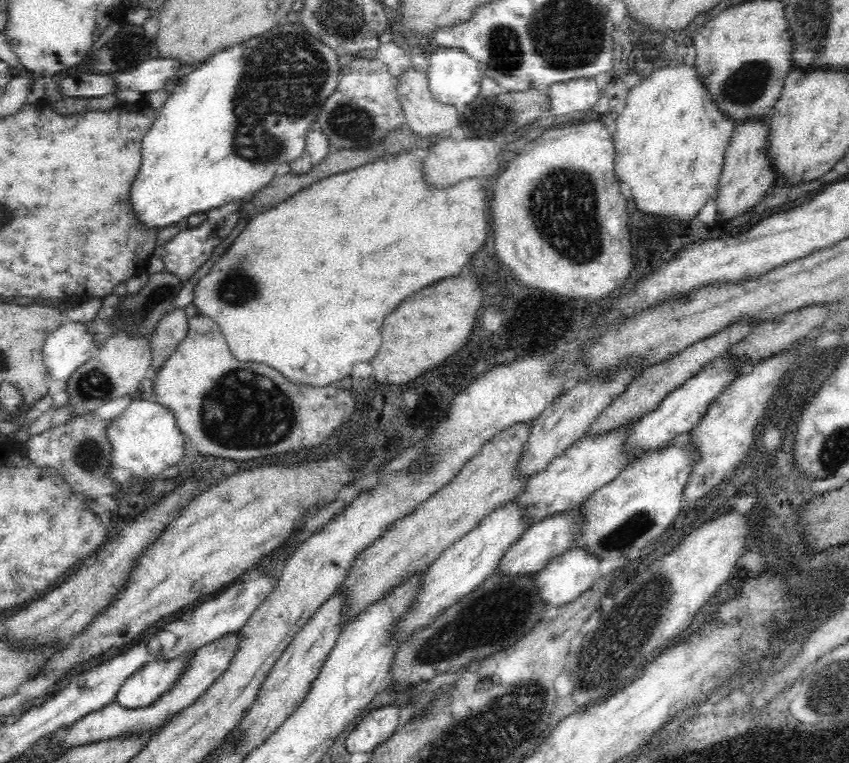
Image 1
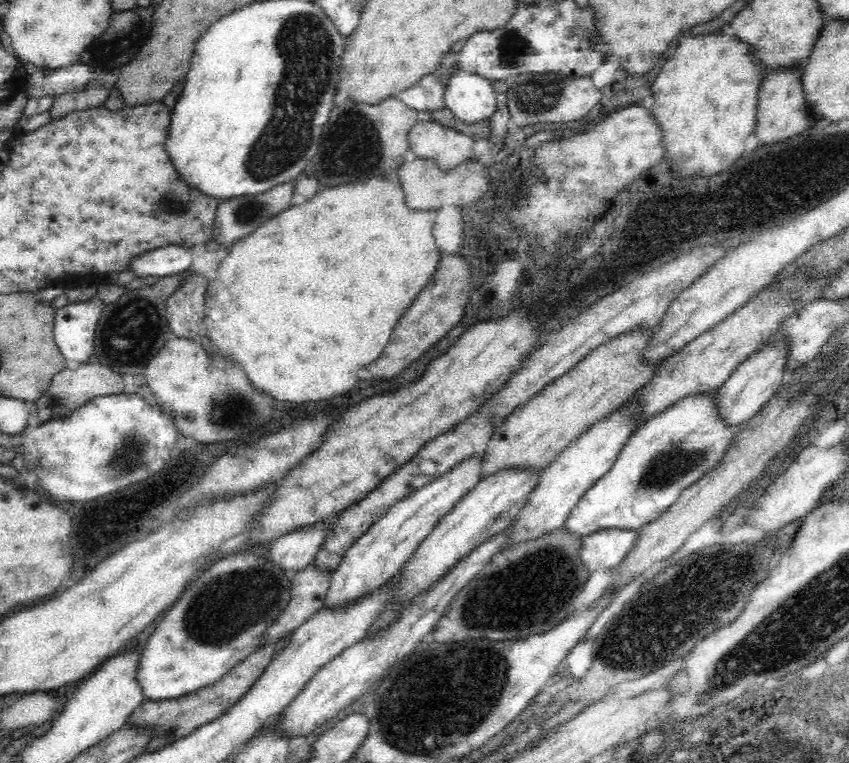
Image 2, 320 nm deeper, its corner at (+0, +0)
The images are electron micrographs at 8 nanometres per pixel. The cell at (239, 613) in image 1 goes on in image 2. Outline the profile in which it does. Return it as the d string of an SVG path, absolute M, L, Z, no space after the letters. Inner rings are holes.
M338 515L325 522L310 524L278 537L266 550L267 559L283 570L301 571L308 565L312 566L316 553L337 518Z

